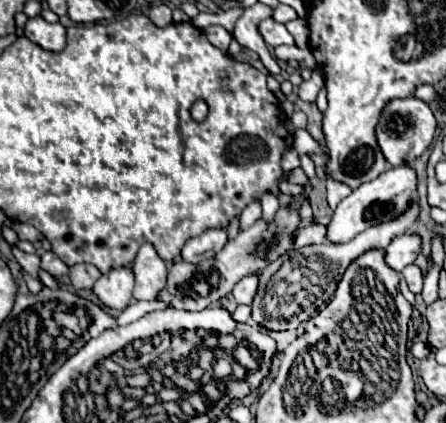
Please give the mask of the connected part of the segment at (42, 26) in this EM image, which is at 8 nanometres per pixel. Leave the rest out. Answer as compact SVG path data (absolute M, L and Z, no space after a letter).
M43 17L29 19L25 25L25 37L47 51L61 51L67 41L63 41L63 25L47 23Z

